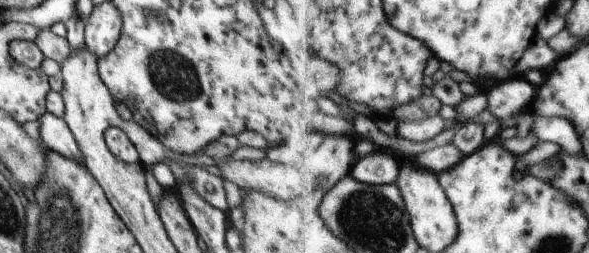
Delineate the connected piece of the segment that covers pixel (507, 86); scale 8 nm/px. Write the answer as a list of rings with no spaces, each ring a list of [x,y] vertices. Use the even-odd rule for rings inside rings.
[[[513,80],[501,82],[488,90],[489,110],[497,118],[513,118],[515,114],[532,108],[529,106],[535,96],[537,88],[527,80]]]

